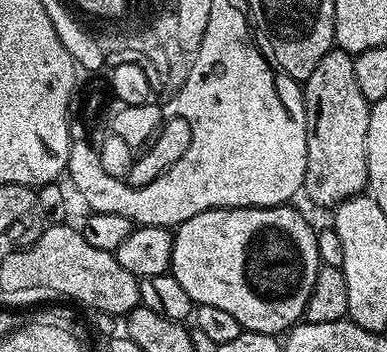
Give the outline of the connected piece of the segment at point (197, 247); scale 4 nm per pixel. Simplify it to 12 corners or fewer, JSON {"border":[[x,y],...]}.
{"border":[[294,205],[206,210],[169,273],[252,334],[306,315],[316,227]]}

